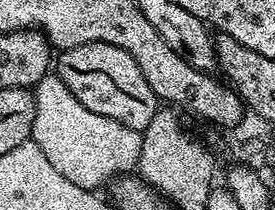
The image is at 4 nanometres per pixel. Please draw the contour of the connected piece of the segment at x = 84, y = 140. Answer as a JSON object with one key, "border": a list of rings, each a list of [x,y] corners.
{"border":[[[48,73],[32,88],[35,97],[35,125],[31,139],[43,149],[44,156],[67,180],[92,191],[100,183],[132,172],[140,161],[142,132],[111,117],[91,113],[63,85],[56,73]]]}

